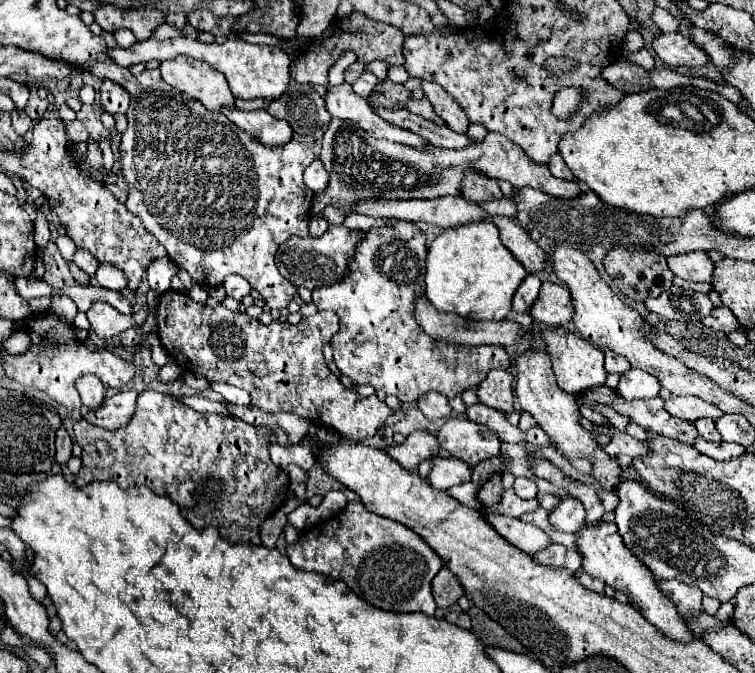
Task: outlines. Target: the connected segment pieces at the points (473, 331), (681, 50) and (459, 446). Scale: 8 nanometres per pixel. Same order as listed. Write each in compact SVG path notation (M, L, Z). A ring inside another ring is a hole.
M419 298L415 302L415 318L419 322L419 326L433 338L439 342L447 342L447 344L461 344L461 346L479 346L479 344L499 344L499 346L515 346L523 340L523 336L527 334L527 328L523 328L521 324L513 322L513 320L501 320L501 322L471 322L465 320L457 314L445 314L439 312L435 306L431 306L431 302L427 298Z
M679 32L657 36L653 42L653 50L671 70L699 68L709 64L709 56L699 46L695 46L687 36Z
M449 418L437 432L441 446L453 452L469 466L499 456L501 440L485 424L471 422L469 418Z

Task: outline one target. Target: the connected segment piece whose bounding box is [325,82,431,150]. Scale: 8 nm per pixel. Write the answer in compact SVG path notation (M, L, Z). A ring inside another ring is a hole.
M343 82L339 86L327 86L325 102L327 102L327 110L331 112L331 116L355 122L365 132L369 132L373 138L397 142L397 144L411 146L417 150L427 150L431 146L419 134L399 128L399 126L383 120L379 114L375 114L371 104L367 100L363 100L361 96L357 96L347 82Z

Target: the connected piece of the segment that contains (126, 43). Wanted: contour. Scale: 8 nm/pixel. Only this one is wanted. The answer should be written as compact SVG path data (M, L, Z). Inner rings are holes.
M127 28L117 30L117 32L115 32L115 40L117 40L117 44L119 44L121 48L129 48L133 42L137 42L135 34L133 34L133 32L129 32Z

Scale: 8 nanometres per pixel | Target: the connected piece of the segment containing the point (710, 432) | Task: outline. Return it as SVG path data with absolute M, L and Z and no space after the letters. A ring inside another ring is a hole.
M701 418L699 422L695 422L695 428L699 430L699 434L705 438L705 440L713 440L713 442L721 442L721 436L715 428L715 422L711 418Z

